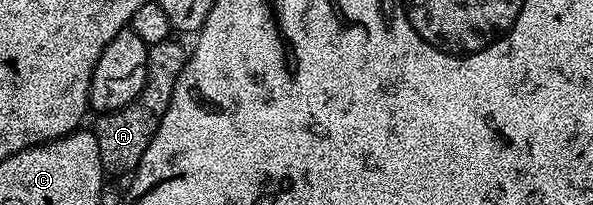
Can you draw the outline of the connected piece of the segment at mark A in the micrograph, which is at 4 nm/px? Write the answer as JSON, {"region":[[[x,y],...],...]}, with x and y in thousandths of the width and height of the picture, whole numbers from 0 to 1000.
{"region":[[[285,185],[275,210],[253,215],[248,259],[248,410],[238,434],[234,468],[202,541],[182,541],[162,576],[167,585],[157,605],[157,634],[170,727],[175,839],[187,849],[189,834],[194,854],[211,849],[209,859],[226,839],[245,727],[251,727],[251,688],[258,688],[258,649],[265,649],[272,571],[278,571],[278,532],[285,532],[298,376],[305,376],[305,337],[312,337],[315,312],[317,234],[295,205],[293,185]]]}

